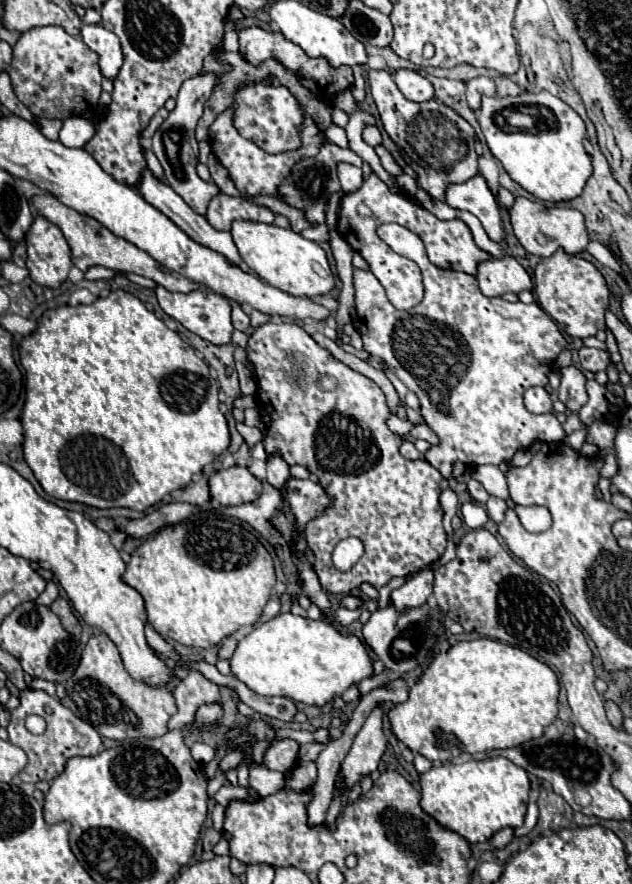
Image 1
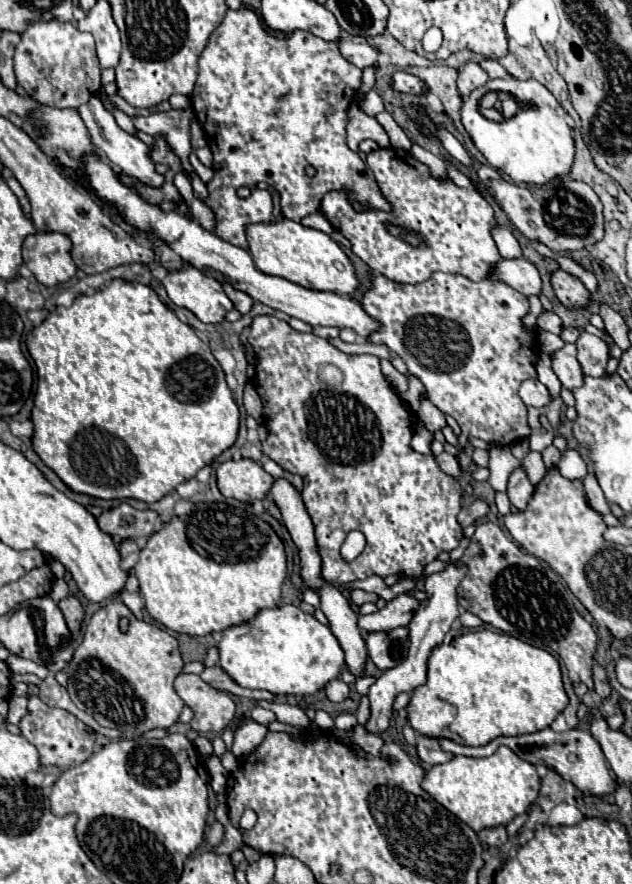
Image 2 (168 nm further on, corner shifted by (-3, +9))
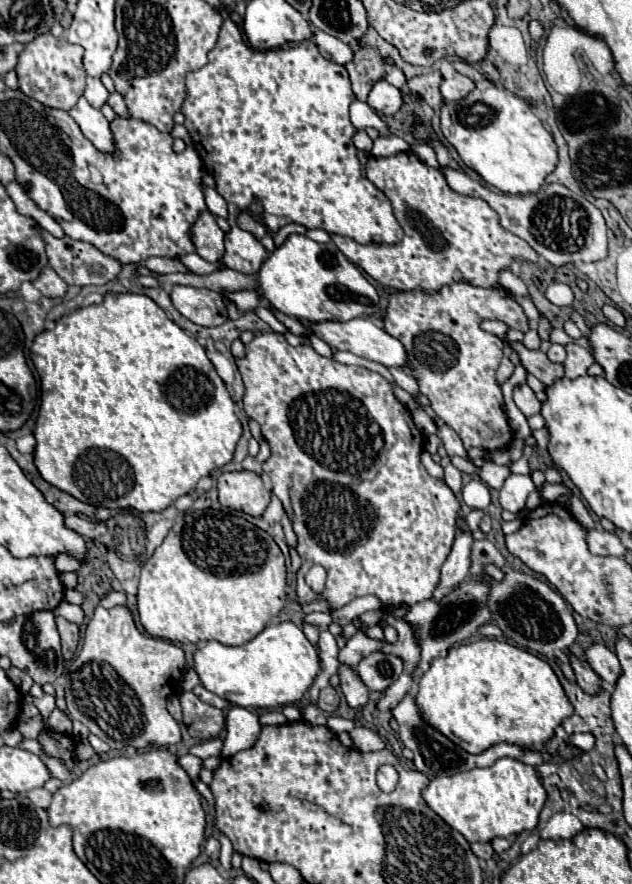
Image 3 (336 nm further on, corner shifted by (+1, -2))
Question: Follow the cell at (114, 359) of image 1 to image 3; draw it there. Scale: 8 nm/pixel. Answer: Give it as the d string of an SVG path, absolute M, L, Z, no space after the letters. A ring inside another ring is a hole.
M108 292L100 304L92 304L62 316L56 322L54 330L36 336L30 350L30 358L40 376L41 384L40 412L34 428L34 438L36 438L34 464L48 484L60 488L62 492L68 492L70 496L86 504L98 508L134 508L138 512L160 512L170 504L174 504L176 498L192 492L202 476L208 476L212 470L222 468L234 456L234 448L242 434L242 424L234 414L234 402L226 392L222 378L216 374L212 362L208 360L204 348L196 342L196 338L188 336L180 326L168 320L164 310L158 308L144 294Z

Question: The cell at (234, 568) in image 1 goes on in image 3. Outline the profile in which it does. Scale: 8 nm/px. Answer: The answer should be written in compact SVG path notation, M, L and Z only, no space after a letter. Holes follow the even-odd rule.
M192 510L178 516L174 528L154 554L142 564L138 584L138 614L144 630L154 638L180 644L218 640L240 646L260 634L286 602L286 568L278 544L258 526L226 510Z

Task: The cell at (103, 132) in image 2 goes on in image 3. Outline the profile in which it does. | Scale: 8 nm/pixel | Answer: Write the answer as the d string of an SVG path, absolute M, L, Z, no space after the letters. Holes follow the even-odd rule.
M80 98L78 104L68 112L80 126L82 134L104 154L116 156L118 148L114 144L114 132L110 130L110 122L104 114L88 104L86 98Z

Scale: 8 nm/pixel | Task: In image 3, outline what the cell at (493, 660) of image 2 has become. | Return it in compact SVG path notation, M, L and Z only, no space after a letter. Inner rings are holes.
M482 638L472 644L454 646L446 658L432 660L430 668L420 678L416 704L422 712L422 718L432 728L442 732L448 740L470 754L484 752L486 748L500 742L516 746L544 744L562 724L562 720L574 712L554 670L546 660L494 638Z

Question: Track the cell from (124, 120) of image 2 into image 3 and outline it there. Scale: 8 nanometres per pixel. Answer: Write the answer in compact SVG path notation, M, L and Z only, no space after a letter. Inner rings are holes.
M86 78L86 90L84 90L84 98L94 106L94 108L102 108L108 102L108 90L104 88L104 84L98 78Z

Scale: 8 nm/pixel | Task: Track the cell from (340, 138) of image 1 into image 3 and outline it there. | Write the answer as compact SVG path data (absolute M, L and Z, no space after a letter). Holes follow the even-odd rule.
M358 130L358 132L354 134L354 146L356 146L358 150L370 152L370 148L372 148L372 140L370 140L370 136L368 136L364 130Z

